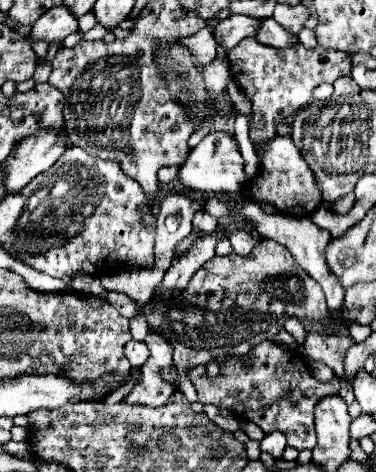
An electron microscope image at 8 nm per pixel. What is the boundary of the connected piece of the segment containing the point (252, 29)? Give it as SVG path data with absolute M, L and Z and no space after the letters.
M233 14L225 20L219 22L219 26L215 28L213 36L217 40L217 44L221 44L223 48L231 50L235 44L239 44L243 38L255 36L255 32L259 30L261 20L259 18L251 18L251 16L241 16L241 14Z

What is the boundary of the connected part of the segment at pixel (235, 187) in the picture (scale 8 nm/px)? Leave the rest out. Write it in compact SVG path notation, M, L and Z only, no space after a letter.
M227 132L207 134L195 148L191 148L185 164L179 168L179 186L189 192L219 192L219 194L237 194L243 190L245 178L245 160L241 156L239 144Z

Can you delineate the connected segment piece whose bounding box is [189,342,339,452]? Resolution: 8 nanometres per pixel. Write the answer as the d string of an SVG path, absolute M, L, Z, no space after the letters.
M263 342L251 348L253 364L245 368L235 360L235 380L223 380L217 376L213 382L207 380L203 368L191 370L191 380L197 388L201 404L219 404L225 406L245 420L255 422L264 432L281 430L287 436L287 446L301 450L313 450L317 444L315 426L313 426L313 408L319 398L339 392L339 378L335 376L331 382L319 382L311 376L307 362L295 352L281 348L273 342Z

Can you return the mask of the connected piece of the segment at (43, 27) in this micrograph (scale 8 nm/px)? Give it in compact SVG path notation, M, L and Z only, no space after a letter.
M65 4L49 8L33 26L31 40L47 40L47 42L61 42L69 34L77 32L79 24L77 18L71 14L71 10Z

